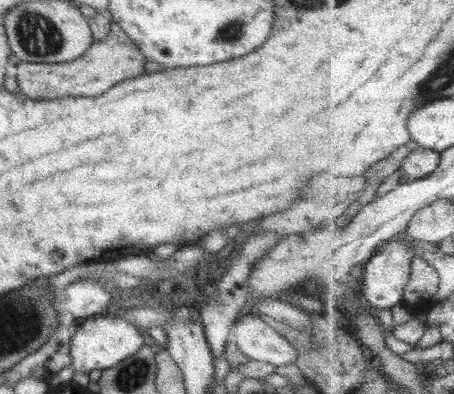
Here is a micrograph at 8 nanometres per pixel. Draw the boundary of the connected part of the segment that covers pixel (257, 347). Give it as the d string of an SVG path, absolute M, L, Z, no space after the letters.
M255 312L236 319L231 326L231 339L249 358L282 366L295 362L296 351Z

